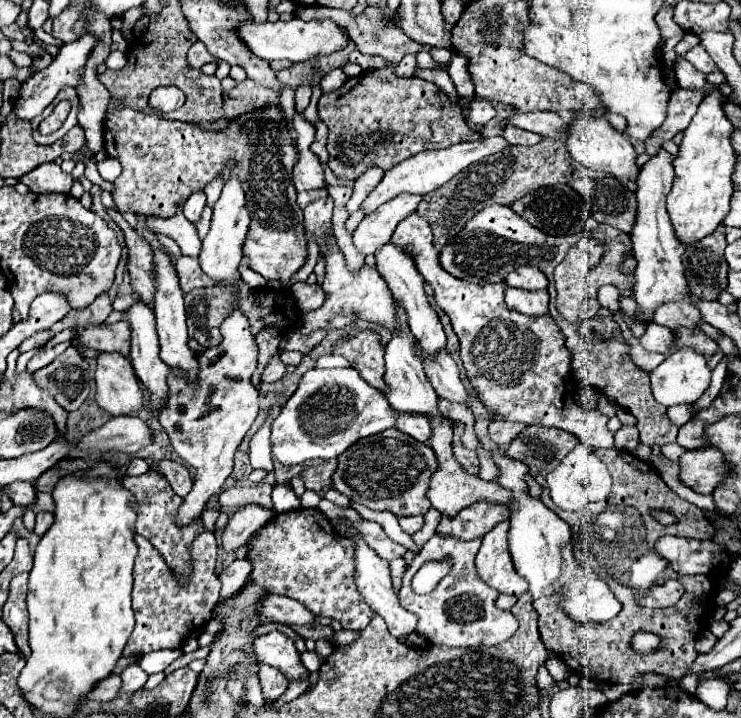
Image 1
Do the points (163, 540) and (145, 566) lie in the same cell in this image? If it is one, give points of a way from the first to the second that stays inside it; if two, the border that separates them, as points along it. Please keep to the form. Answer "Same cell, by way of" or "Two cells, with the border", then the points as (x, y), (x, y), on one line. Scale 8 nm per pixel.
Two cells, with the border (137, 535), (149, 540), (152, 546), (160, 551), (169, 569), (173, 570), (173, 573), (182, 583)

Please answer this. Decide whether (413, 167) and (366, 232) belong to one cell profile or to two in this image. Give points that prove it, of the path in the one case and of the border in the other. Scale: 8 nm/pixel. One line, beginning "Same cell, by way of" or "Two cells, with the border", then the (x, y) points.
Two cells, with the border (366, 216), (373, 214), (382, 204), (389, 202), (390, 200), (392, 200), (392, 198), (395, 198), (400, 194), (422, 195)

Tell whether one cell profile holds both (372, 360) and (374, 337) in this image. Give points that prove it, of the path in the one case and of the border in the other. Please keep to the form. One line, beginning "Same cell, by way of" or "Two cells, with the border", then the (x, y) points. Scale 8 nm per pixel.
Same cell, by way of (368, 362)

